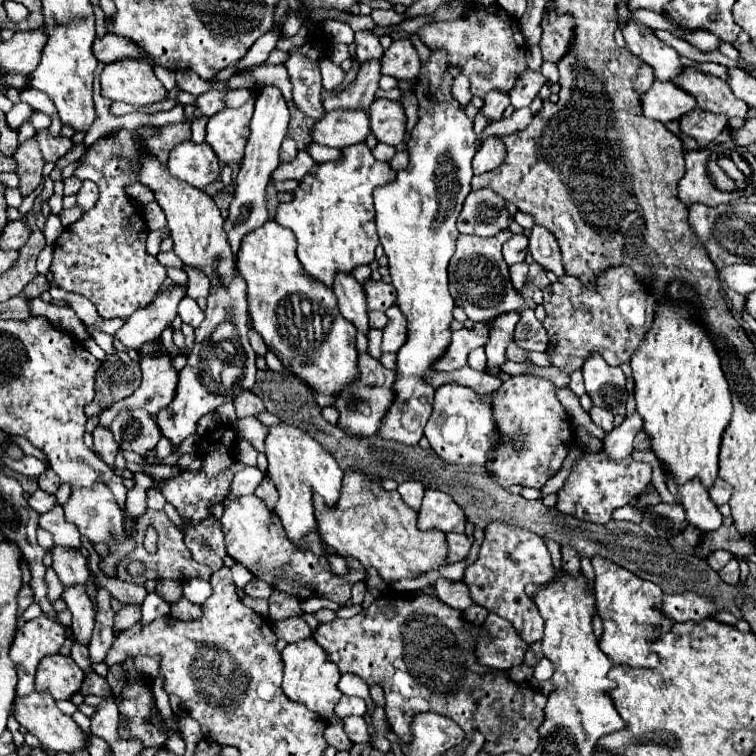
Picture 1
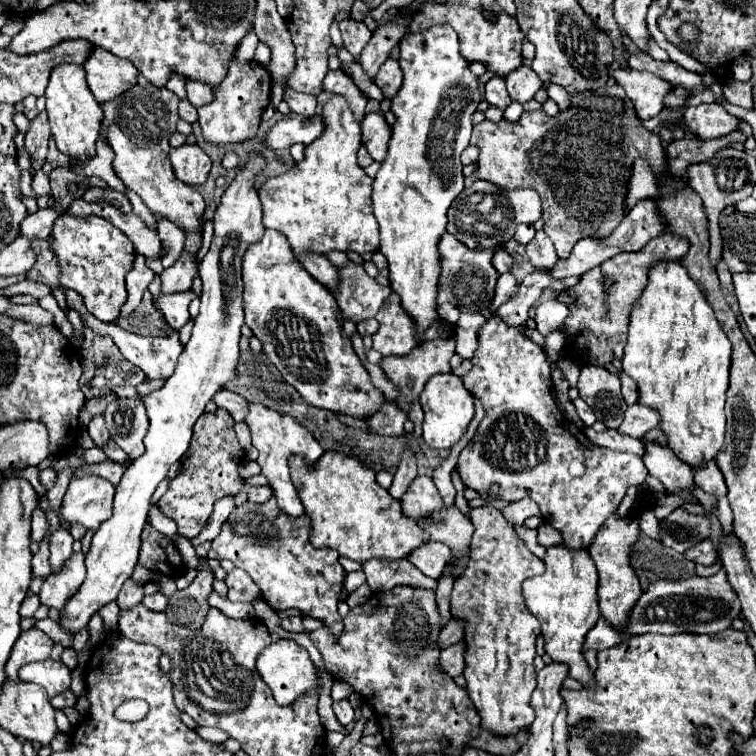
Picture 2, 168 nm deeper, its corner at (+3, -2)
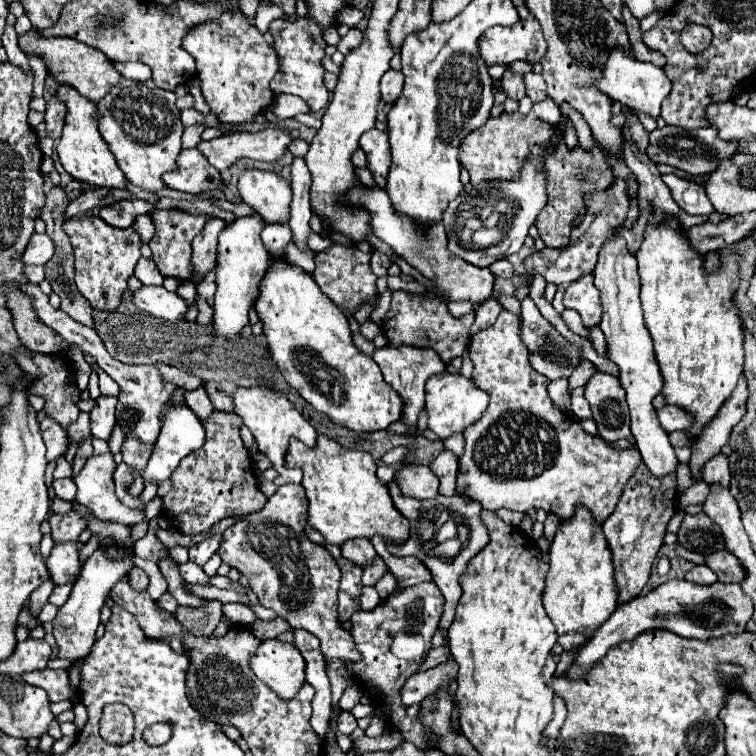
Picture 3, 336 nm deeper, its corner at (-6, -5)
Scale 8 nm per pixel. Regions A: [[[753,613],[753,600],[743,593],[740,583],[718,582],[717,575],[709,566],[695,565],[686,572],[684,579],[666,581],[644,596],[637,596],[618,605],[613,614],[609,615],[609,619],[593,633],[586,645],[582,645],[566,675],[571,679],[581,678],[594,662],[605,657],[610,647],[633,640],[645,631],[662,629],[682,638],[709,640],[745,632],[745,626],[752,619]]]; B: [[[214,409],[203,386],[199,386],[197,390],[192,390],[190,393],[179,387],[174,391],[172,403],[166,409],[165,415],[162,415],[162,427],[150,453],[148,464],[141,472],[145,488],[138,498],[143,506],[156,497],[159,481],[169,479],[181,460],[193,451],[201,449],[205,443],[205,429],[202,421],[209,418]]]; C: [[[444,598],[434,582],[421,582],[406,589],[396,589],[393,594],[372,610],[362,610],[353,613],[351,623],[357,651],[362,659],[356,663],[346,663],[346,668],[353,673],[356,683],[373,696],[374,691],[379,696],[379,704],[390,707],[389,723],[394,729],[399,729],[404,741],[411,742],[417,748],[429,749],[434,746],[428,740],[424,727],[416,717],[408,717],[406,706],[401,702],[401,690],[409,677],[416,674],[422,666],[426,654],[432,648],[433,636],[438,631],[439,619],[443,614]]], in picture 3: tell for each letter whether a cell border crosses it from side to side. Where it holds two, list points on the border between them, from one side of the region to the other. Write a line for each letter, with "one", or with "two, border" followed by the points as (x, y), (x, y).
A: two, border (683, 579), (700, 585), (708, 585), (714, 581), (717, 582)
B: two, border (186, 391), (183, 395), (184, 402), (202, 420)
C: one

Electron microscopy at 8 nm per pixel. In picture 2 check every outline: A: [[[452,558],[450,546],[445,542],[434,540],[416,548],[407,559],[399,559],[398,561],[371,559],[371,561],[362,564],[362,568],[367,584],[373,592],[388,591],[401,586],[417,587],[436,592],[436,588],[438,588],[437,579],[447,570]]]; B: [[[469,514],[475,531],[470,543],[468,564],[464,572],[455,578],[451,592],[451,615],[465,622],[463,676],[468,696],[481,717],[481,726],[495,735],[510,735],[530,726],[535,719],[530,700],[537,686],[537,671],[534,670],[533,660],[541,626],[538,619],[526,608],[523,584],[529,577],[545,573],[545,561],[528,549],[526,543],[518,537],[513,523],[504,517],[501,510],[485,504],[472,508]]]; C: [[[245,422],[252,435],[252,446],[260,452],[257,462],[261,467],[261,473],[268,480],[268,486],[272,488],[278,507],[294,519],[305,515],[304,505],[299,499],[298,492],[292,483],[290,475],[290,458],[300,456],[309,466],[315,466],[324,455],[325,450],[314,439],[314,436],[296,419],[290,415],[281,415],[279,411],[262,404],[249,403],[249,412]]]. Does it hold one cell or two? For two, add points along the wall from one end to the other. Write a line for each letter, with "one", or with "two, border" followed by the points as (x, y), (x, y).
A: two, border (407, 559), (429, 577), (436, 579)
B: one
C: one

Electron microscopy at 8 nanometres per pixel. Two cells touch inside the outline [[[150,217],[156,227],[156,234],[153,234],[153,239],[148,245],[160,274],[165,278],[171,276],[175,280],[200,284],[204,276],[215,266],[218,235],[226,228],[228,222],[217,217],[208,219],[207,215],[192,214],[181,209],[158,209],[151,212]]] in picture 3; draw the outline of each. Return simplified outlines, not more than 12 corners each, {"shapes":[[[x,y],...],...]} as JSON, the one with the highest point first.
{"shapes":[[[151,212],[148,245],[165,278],[200,284],[192,242],[207,215]],[[214,217],[192,242],[196,274],[215,266],[218,235],[228,222]]]}

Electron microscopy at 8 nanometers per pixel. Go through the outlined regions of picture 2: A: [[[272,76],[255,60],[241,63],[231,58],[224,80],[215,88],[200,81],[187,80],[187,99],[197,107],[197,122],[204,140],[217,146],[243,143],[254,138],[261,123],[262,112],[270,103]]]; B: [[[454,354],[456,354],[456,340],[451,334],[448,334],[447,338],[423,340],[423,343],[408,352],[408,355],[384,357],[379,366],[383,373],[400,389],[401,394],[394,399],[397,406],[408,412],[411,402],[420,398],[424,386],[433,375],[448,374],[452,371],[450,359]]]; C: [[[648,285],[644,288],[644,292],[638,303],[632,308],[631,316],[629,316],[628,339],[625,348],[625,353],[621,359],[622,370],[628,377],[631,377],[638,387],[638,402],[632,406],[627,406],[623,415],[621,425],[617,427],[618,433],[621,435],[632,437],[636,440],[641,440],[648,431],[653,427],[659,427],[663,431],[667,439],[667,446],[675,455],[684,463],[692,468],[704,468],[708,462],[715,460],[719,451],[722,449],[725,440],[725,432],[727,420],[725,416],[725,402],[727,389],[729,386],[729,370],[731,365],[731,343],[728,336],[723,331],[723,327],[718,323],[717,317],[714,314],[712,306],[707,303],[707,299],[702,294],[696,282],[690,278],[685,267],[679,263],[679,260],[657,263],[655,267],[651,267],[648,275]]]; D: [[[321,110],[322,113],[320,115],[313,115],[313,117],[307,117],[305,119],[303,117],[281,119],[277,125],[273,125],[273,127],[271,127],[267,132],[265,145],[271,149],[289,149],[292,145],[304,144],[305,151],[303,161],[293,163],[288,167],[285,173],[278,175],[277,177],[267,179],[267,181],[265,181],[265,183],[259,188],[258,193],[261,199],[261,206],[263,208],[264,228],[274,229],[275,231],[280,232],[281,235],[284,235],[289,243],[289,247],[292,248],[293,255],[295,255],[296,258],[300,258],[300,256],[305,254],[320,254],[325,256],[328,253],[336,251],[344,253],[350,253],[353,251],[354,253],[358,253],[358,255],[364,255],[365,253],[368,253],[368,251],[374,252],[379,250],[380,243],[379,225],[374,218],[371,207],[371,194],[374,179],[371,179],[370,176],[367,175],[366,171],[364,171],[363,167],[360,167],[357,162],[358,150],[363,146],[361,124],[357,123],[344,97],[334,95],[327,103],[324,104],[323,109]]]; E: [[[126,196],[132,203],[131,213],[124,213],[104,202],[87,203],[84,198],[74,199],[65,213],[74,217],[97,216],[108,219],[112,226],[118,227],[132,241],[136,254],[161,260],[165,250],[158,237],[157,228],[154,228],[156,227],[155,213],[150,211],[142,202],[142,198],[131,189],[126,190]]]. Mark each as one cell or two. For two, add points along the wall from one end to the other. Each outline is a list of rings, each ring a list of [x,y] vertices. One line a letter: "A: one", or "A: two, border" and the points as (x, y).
A: two, border (213, 88), (212, 95), (214, 97), (208, 103), (197, 107)
B: one
C: two, border (637, 404), (651, 407), (659, 417), (658, 425)
D: two, border (321, 113), (324, 128), (319, 136), (305, 146)
E: two, border (133, 212), (148, 226), (155, 228)

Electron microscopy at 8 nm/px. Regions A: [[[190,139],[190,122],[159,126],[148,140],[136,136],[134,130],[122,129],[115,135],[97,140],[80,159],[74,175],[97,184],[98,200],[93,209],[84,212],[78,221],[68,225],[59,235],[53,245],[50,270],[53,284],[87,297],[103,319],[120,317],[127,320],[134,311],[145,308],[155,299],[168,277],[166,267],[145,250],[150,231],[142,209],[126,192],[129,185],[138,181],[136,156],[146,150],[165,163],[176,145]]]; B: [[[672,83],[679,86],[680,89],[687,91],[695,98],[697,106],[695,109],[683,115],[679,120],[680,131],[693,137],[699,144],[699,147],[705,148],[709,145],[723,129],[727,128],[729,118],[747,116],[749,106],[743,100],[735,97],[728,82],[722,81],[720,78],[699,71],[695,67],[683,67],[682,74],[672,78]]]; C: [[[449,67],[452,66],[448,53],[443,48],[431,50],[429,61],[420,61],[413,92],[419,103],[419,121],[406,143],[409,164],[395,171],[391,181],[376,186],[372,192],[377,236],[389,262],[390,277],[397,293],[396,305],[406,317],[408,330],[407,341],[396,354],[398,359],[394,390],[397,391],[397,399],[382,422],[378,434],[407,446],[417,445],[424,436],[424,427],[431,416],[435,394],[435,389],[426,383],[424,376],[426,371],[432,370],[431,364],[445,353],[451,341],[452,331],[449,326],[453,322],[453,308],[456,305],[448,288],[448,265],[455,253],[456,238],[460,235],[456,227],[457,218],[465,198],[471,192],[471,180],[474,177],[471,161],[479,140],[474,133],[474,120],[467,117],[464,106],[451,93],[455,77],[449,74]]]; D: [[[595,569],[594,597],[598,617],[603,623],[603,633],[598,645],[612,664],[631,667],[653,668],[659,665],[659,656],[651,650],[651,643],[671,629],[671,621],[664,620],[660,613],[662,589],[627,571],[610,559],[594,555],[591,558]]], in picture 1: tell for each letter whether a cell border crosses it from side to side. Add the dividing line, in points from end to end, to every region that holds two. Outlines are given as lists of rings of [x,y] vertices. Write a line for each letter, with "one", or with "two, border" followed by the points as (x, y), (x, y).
A: one
B: two, border (697, 106), (711, 112), (723, 113), (728, 118)
C: one
D: one

